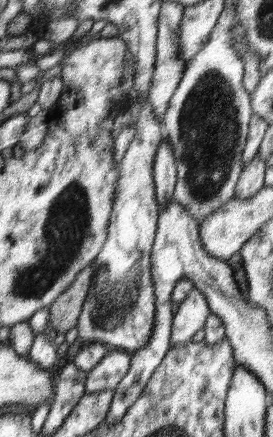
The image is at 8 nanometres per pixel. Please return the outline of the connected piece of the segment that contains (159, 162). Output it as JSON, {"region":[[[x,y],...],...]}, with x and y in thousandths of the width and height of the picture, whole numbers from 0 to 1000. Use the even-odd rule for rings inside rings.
{"region":[[[604,309],[582,330],[571,359],[564,359],[557,400],[568,419],[568,449],[590,476],[637,455],[634,437],[648,412],[648,387],[630,341]]]}

